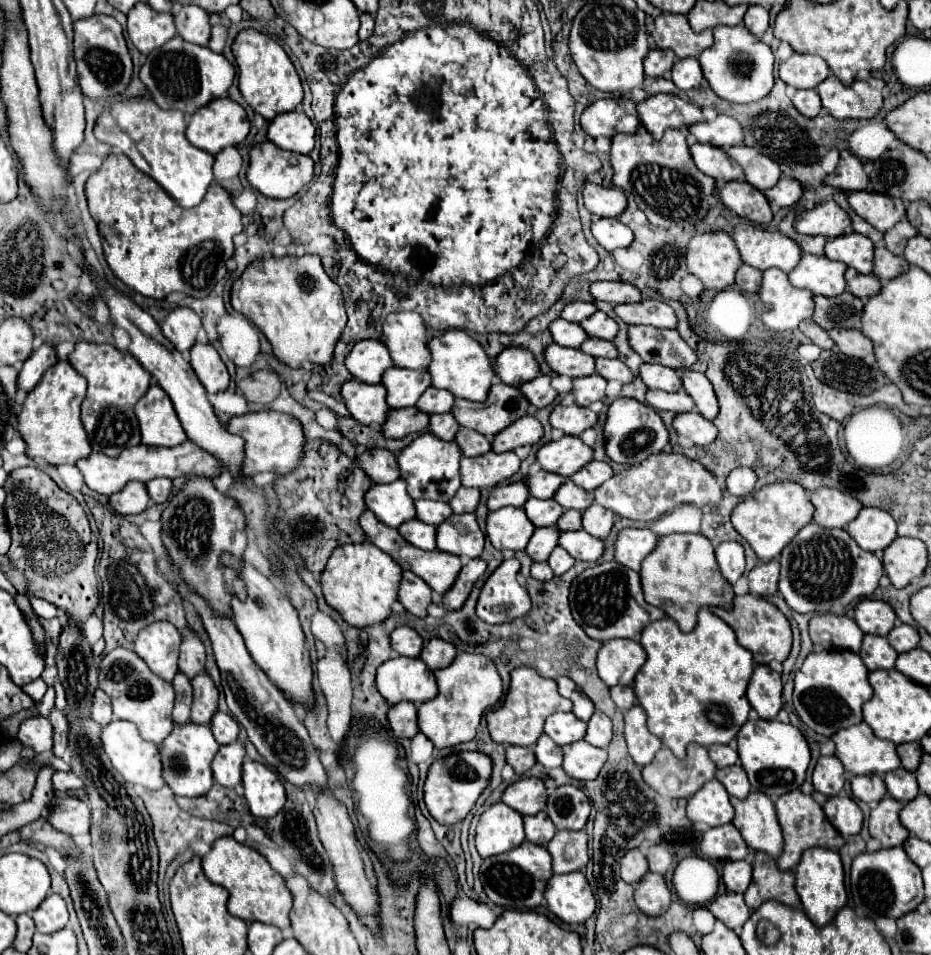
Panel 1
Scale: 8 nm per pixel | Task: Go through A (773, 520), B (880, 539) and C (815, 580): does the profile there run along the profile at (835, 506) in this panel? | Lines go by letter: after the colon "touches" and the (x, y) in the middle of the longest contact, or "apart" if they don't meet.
A: touches (812, 505)
B: touches (854, 518)
C: touches (827, 527)

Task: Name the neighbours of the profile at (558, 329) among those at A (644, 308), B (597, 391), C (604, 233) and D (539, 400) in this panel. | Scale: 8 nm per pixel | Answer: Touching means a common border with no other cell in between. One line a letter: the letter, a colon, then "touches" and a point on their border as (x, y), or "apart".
A: apart
B: apart
C: apart
D: apart

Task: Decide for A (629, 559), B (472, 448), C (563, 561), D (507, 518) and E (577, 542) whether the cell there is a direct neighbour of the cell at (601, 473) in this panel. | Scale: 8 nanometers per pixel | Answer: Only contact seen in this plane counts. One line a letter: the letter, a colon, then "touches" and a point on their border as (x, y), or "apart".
A: apart
B: apart
C: apart
D: apart
E: apart

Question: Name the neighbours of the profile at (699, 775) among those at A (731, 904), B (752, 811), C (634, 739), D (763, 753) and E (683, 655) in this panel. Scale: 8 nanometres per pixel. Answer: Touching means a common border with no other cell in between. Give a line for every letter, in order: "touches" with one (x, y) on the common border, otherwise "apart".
A: apart
B: apart
C: touches (653, 757)
D: apart
E: touches (685, 749)

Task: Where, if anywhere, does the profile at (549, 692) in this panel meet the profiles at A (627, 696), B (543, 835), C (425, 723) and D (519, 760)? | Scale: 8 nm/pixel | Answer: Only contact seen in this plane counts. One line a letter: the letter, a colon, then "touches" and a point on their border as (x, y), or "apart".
A: apart
B: apart
C: touches (496, 705)
D: touches (519, 745)

